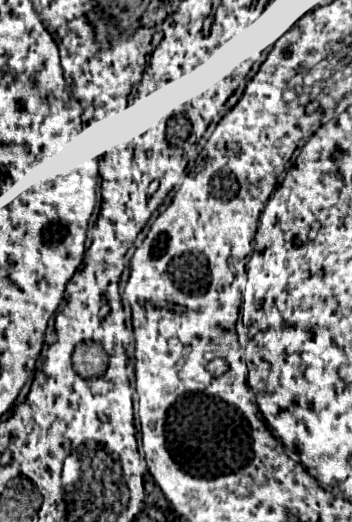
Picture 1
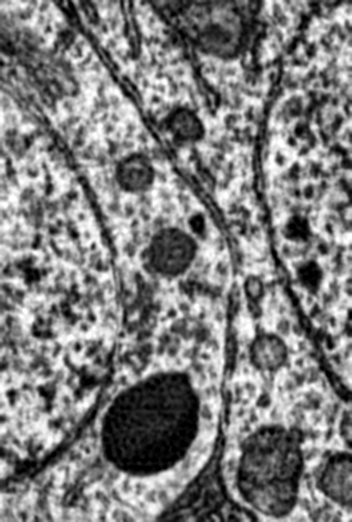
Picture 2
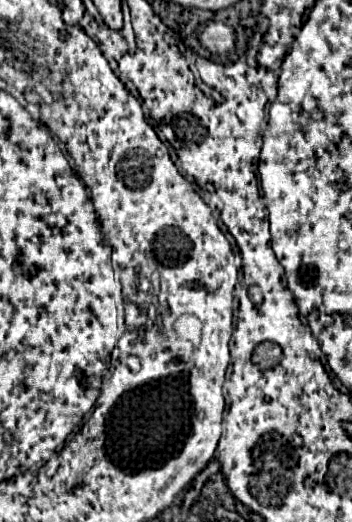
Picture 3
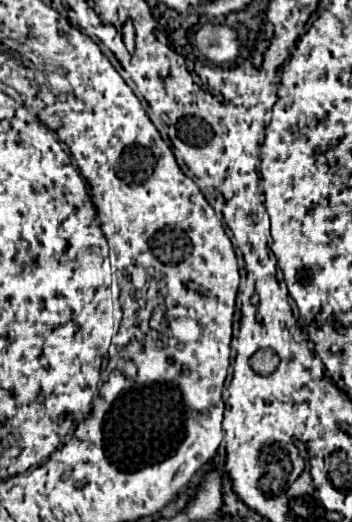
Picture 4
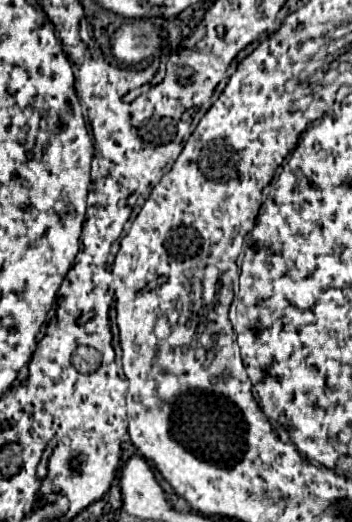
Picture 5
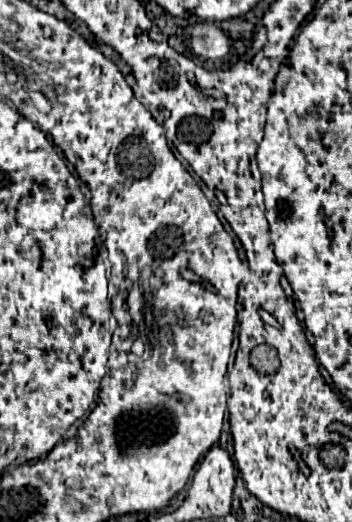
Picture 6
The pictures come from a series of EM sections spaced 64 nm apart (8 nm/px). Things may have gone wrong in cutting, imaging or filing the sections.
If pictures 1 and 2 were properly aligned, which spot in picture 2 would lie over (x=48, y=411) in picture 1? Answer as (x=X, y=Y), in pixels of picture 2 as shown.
(x=312, y=398)

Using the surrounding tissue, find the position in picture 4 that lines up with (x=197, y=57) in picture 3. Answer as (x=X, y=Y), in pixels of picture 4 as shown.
(x=197, y=58)

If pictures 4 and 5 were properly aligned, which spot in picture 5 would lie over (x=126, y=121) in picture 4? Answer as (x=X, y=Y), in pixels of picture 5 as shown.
(x=226, y=121)

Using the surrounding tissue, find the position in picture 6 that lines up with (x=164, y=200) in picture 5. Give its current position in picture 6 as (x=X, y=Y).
(x=187, y=199)

